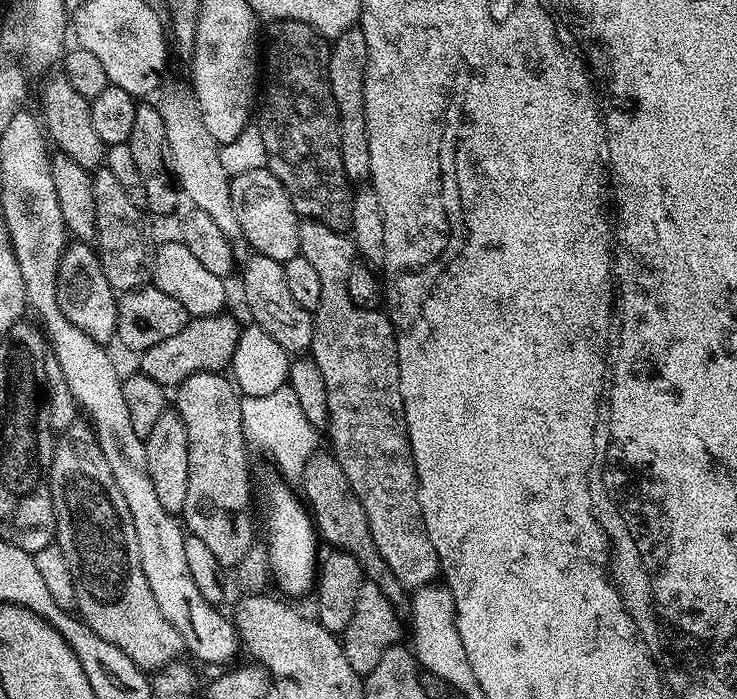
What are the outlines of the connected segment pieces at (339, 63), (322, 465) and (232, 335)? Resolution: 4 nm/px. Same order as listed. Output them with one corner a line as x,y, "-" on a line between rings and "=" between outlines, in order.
359,26
347,28
342,34
334,37
328,53
328,81
340,115
342,166
346,170
349,181
352,182
367,181
372,175
370,150
368,149
368,127
366,126
366,90
364,89
367,69
366,34
=
316,450
306,462
298,484
304,487
302,491
306,507
316,525
316,530
321,541
324,540
337,552
345,552
358,558
358,566
364,571
364,579
374,582
386,598
390,598
392,605
397,610
403,609
409,603
410,596
403,584
394,578
390,566
386,566
386,558
378,554
378,546
374,546
374,538
370,534
370,526
366,518
366,510
362,510
362,502
358,502
358,494
350,486
346,474
342,474
342,466
338,466
335,456
331,451
=
226,312
189,319
178,334
155,343
139,355
139,371
154,379
165,388
179,387
191,373
217,372
232,361
232,354
241,334
240,325

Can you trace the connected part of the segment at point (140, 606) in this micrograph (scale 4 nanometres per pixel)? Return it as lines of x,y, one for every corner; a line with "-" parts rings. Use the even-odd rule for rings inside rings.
75,422
61,431
52,450
48,481
56,515
54,543
62,550
62,554
66,554
66,562
70,565
79,618
99,638
118,646
140,669
152,674
179,661
186,649
178,630
166,622
162,610
158,610
158,602
154,602
150,582
146,582
146,573
142,571
142,558
138,558
134,518
130,518
130,509
126,507
126,498
122,498
122,490
118,490
118,482
114,482
114,474
110,474
110,462
106,462
106,454
102,454
98,446
91,423
83,423

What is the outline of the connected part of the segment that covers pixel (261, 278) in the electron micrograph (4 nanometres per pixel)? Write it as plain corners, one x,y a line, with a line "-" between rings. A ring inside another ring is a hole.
249,255
249,260
244,264
242,279
245,284
246,305
253,315
252,324
266,330
278,346
282,346
289,354
304,354
312,346
312,321
313,317
298,302
294,302
290,289
286,286
284,265
274,262
274,258

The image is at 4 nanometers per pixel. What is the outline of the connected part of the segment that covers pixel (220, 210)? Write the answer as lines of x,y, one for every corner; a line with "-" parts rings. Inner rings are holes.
187,83
167,84
159,89
158,107
162,114
162,122
166,122
168,155
172,161
172,173
176,175
176,183
192,208
206,210
206,214
210,214
210,218
222,229
222,234
226,234
228,240
239,241
241,234
238,214
234,214
230,198
232,181
228,172
222,170
220,145
216,143
210,130
206,130
206,122
202,122
196,93
191,87

